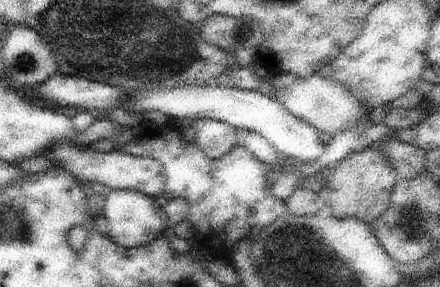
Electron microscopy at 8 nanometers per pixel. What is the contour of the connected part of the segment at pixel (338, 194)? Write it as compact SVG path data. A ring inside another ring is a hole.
M363 143L357 150L353 151L341 160L335 173L327 179L326 202L331 206L332 214L339 220L345 218L358 218L363 222L371 224L387 210L395 183L397 172L384 149L377 149L378 144L367 146Z

